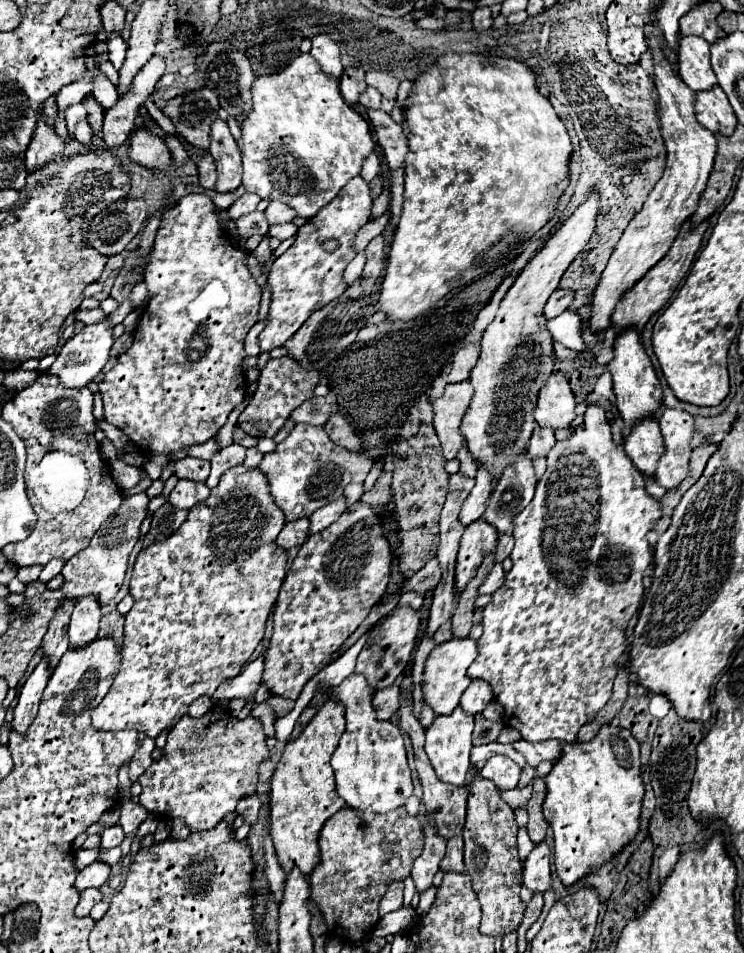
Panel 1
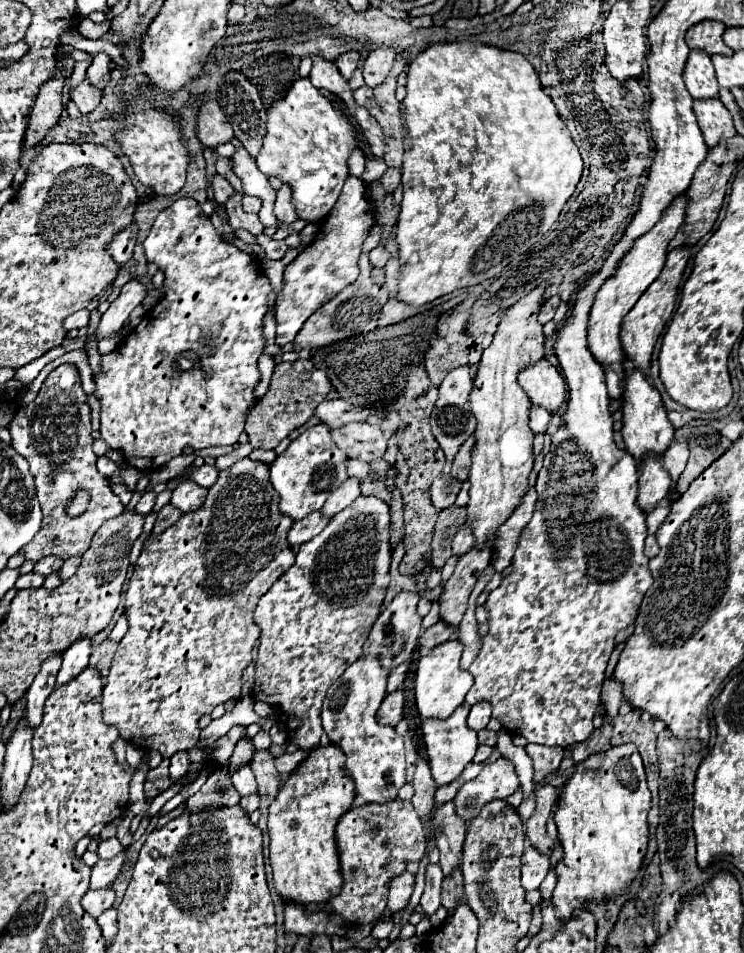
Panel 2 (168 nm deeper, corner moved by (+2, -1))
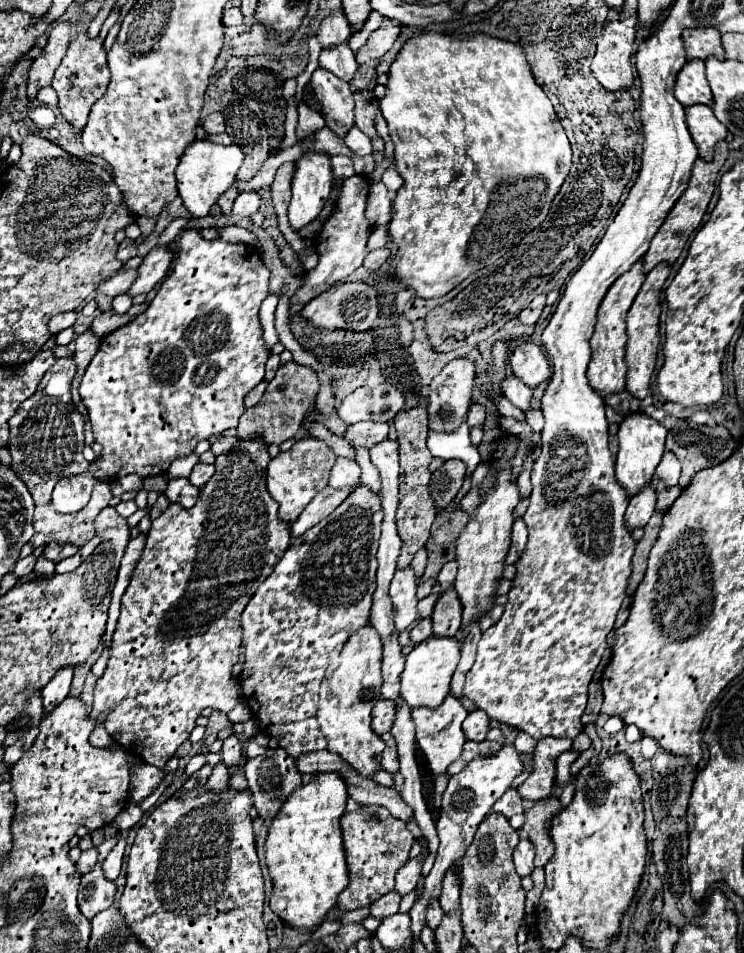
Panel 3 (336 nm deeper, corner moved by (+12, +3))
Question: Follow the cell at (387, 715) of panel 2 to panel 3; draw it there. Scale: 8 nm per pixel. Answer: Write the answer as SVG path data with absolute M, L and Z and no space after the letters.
M378 699L372 709L372 731L384 735L392 729L394 723L394 703L388 699Z

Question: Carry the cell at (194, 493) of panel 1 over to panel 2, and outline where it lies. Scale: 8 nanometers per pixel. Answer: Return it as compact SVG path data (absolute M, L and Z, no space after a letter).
M182 481L174 491L172 491L172 505L178 507L180 511L196 511L204 499L206 499L208 491L204 487L198 487L194 481Z

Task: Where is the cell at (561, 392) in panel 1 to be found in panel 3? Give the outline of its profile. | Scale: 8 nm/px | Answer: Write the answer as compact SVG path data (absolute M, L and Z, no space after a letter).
M524 341L510 355L510 367L516 377L520 377L528 387L536 387L550 377L550 365L540 345Z

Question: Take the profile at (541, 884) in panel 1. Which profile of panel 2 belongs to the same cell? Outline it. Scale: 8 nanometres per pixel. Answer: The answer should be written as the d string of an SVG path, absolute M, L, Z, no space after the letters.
M528 847L522 855L522 887L526 891L538 889L548 869L550 869L550 859L538 853L534 847Z

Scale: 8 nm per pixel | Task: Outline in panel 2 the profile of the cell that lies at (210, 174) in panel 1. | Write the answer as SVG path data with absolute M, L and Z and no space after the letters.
M214 173L214 177L212 177L212 191L214 191L214 201L216 201L218 205L222 205L222 203L226 203L226 199L234 193L234 187L232 187L222 175Z

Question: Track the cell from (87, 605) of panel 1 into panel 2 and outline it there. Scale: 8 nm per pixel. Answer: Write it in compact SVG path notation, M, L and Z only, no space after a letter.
M80 639L78 643L72 643L66 651L64 651L64 659L62 659L62 667L58 671L58 679L56 685L68 683L70 679L74 679L88 663L90 657L90 649L92 649L92 641L90 639Z

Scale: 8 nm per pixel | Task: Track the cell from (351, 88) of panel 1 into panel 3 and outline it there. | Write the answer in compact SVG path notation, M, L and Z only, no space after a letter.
M332 11L332 15L326 15L318 29L318 39L322 41L322 47L332 47L334 43L340 45L342 41L348 41L352 29L346 21L342 11Z

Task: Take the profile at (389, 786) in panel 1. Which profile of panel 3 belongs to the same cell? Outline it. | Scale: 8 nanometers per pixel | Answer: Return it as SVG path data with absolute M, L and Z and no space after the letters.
M366 623L350 635L338 659L326 669L326 677L320 687L318 723L322 733L328 737L328 751L338 753L348 765L352 765L364 777L372 777L378 769L382 769L380 755L386 747L384 741L370 727L370 711L374 703L380 699L380 659L380 635L370 623Z

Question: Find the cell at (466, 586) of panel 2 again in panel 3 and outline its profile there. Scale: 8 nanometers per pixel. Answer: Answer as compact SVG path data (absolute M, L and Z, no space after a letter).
M454 589L442 593L438 599L432 613L432 623L436 637L456 637L462 623L462 605Z

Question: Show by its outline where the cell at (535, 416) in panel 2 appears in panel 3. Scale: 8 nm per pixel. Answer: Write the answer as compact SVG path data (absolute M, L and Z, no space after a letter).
M512 371L506 373L504 381L502 381L502 393L522 411L530 409L530 399L532 399L532 389L526 387L520 379L516 379L516 375L512 375Z

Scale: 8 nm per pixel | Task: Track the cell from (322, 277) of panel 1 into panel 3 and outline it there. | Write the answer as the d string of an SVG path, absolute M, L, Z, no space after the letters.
M352 175L350 179L344 181L342 191L340 191L340 199L338 199L332 215L324 223L324 229L318 235L318 247L316 249L318 249L320 261L318 261L316 269L306 273L306 283L290 301L290 313L296 313L304 303L308 303L316 295L320 295L328 285L346 279L352 271L356 271L362 265L364 257L368 255L366 243L368 243L370 233L372 233L372 225L364 215L368 189L370 189L370 183L362 175Z

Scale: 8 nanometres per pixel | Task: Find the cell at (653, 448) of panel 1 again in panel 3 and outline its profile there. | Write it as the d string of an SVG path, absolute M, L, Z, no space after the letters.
M646 485L636 497L630 499L630 505L624 517L626 529L634 531L638 527L646 527L648 519L654 513L654 505L656 505L656 491L652 489L652 485Z

